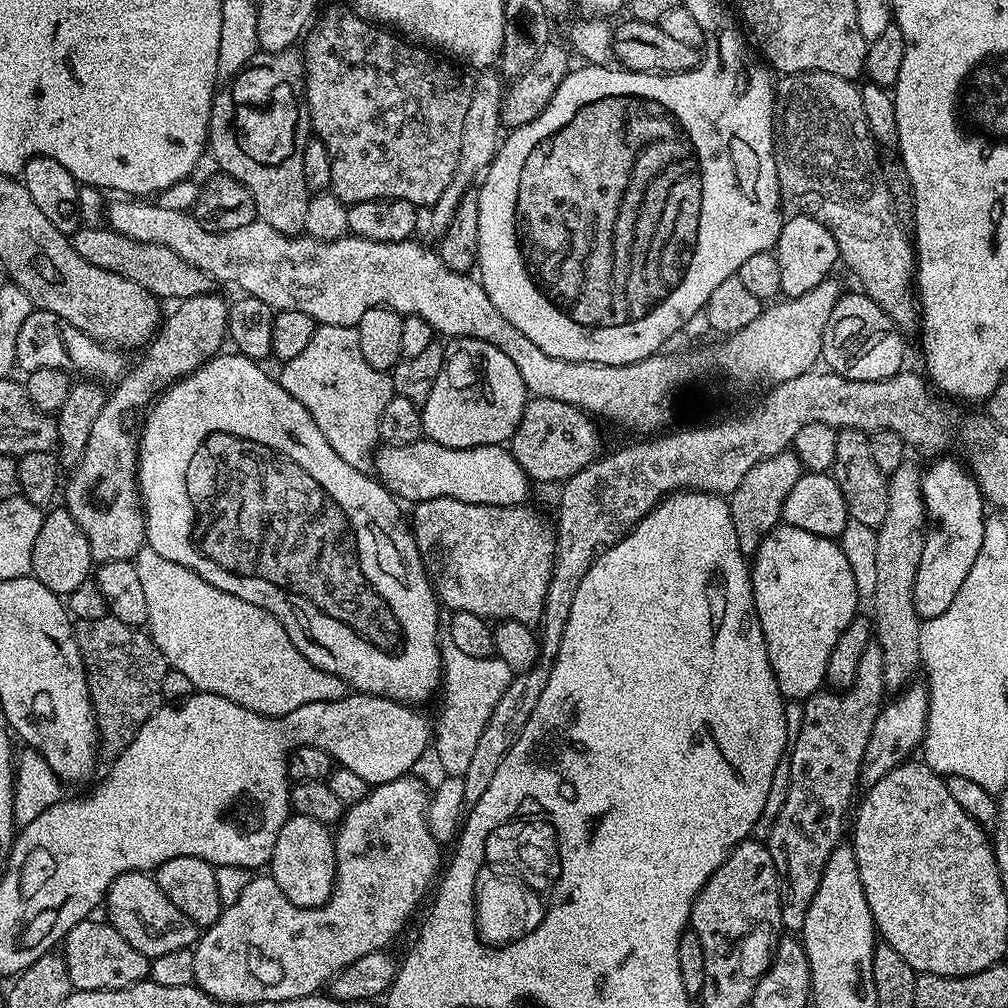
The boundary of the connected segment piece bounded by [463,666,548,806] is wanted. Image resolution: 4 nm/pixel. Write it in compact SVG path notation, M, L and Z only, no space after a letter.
M537 666L531 672L513 675L512 681L506 687L506 692L499 699L493 714L490 715L485 730L482 731L482 738L478 738L478 746L474 746L470 766L463 776L465 805L476 804L478 798L482 798L486 786L490 786L494 773L502 763L502 758L506 758L510 746L514 746L514 742L520 737L522 726L526 726L526 718L530 718L530 714L534 714L534 706L538 706L538 698L542 695L542 690L546 690L547 677L548 668L544 666Z

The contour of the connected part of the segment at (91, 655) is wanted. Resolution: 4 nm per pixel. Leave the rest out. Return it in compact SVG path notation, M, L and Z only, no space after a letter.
M113 616L76 620L74 631L84 663L92 715L96 717L98 746L103 755L115 758L161 707L162 678L169 669L168 659L147 631L126 626L126 622L118 622Z

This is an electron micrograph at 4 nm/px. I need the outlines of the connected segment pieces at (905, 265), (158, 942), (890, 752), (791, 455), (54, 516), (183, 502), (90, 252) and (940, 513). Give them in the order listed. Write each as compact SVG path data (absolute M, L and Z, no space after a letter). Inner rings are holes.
M793 72L784 74L775 81L776 90L776 110L772 113L772 134L776 146L776 177L780 183L781 193L788 196L797 204L799 211L805 216L814 218L830 230L834 236L834 242L840 251L840 260L848 263L853 274L860 279L859 287L865 296L869 296L877 306L892 319L897 328L901 330L915 329L918 324L918 300L914 295L914 269L916 258L914 255L914 244L909 233L901 229L895 222L894 213L891 209L890 194L887 193L886 182L883 180L881 172L881 157L876 157L878 145L872 139L870 126L866 126L866 113L862 110L862 94L859 87L853 81L842 78L838 74L826 74L825 72Z
M127 872L114 878L114 882L108 887L107 908L106 919L108 923L112 924L114 930L118 930L118 934L122 934L122 938L126 938L126 942L130 942L130 946L134 946L134 950L138 950L143 956L151 958L158 954L170 954L170 950L192 948L198 939L197 924L189 916L182 914L182 910L178 910L174 906L174 902L170 902L170 898L166 898L158 881L149 873Z
M912 682L899 693L897 700L889 699L881 707L878 718L872 727L870 742L866 742L866 754L860 767L860 784L871 786L890 770L905 763L912 751L919 749L924 742L924 731L928 721L928 689L923 683ZM892 700L892 701L891 701Z
M795 451L779 452L768 460L758 462L746 478L742 478L738 490L734 490L728 500L728 509L734 522L734 534L738 534L738 546L746 558L755 557L760 544L781 523L782 506L786 502L786 494L794 488L794 482L803 476L806 469L796 457Z
M56 507L44 512L42 530L38 530L38 538L34 538L32 575L38 582L42 582L42 586L46 586L46 590L66 598L78 590L78 586L89 583L94 572L94 561L90 554L90 542L86 542L86 534L82 534L82 526L74 522L67 508Z
M217 354L211 360L207 360L205 364L193 370L190 375L185 376L183 380L175 381L163 389L155 397L154 403L147 409L148 417L144 420L144 433L138 436L138 487L140 489L140 503L144 509L144 539L147 547L153 548L158 554L162 554L162 558L170 558L170 562L178 562L182 566L192 568L206 582L210 582L212 586L218 586L218 590L226 590L226 594L234 594L234 598L242 598L242 602L250 602L254 606L258 606L262 610L266 610L270 614L274 614L274 618L278 618L278 622L282 622L282 626L286 630L286 634L290 634L290 638L294 642L294 646L298 646L298 650L308 659L311 664L318 666L318 670L326 670L330 674L334 674L343 680L349 689L355 690L357 693L366 696L385 696L391 700L399 700L401 704L410 704L413 706L423 705L423 700L428 700L432 695L437 694L441 687L441 666L439 656L439 618L442 613L441 605L438 603L438 597L433 589L431 579L425 569L422 558L418 554L418 546L416 539L412 537L412 530L409 521L400 513L401 505L398 503L397 497L393 496L375 475L359 472L354 470L354 466L350 466L350 462L342 462L342 458L338 458L338 454L334 454L334 446L330 446L330 442L326 442L326 438L322 434L322 430L318 430L318 426L314 422L314 418L310 414L310 410L306 410L306 406L302 406L302 402L298 402L298 398L294 398L280 385L279 379L267 376L263 372L261 365L250 359L248 356L239 354L231 354L232 356L224 356L225 354Z
M81 226L71 233L70 239L74 250L78 250L78 254L82 254L82 258L86 258L90 266L102 266L102 270L110 270L122 278L130 278L130 282L138 282L138 286L142 286L161 301L172 299L172 302L179 302L213 291L214 281L211 276L161 244L138 242L134 238L126 238L112 231L107 226Z
M936 458L932 465L929 466L928 472L923 473L920 482L920 493L924 495L924 511L926 513L926 531L924 534L924 549L920 555L920 569L916 571L914 578L914 594L912 601L916 607L916 613L920 615L921 621L935 621L942 614L946 614L946 610L950 607L950 602L954 602L954 594L958 594L958 590L962 590L962 582L966 582L966 574L970 574L970 566L974 566L974 558L978 558L978 550L982 550L982 534L984 533L984 522L986 519L986 501L980 487L976 485L976 479L972 477L971 471L959 459L956 460L940 460L944 458Z

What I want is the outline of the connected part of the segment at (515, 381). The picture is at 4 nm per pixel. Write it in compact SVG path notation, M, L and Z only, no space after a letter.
M469 336L452 338L444 349L442 370L434 382L434 390L430 390L430 398L422 406L420 417L424 423L423 435L429 440L451 448L477 448L487 444L507 445L516 433L518 422L524 413L524 405L528 403L530 393L522 382L522 374L518 374L518 366L502 354L490 342L472 340Z

